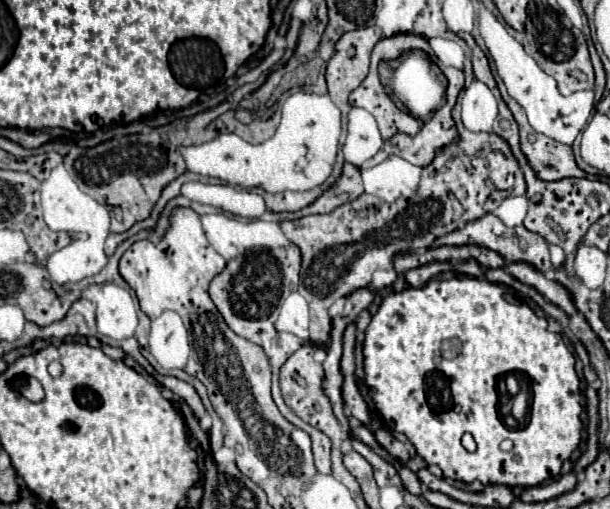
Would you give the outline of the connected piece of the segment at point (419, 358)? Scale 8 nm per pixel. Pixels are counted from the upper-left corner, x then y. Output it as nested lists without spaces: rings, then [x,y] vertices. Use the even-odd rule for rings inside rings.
[[[452,277],[452,279],[430,279],[424,287],[406,287],[404,291],[398,291],[398,293],[390,293],[382,299],[378,311],[372,315],[370,319],[370,325],[368,329],[364,331],[364,383],[368,385],[368,389],[372,391],[370,397],[378,409],[378,413],[382,415],[384,423],[388,429],[392,431],[398,431],[398,433],[404,433],[412,445],[416,447],[418,455],[428,463],[428,465],[438,465],[444,473],[444,477],[448,479],[454,479],[454,481],[464,481],[464,483],[472,483],[474,479],[478,479],[482,485],[490,485],[490,483],[500,483],[500,485],[508,485],[508,487],[514,487],[514,485],[520,485],[520,487],[534,487],[534,485],[540,485],[542,481],[546,479],[552,479],[560,473],[560,467],[566,459],[570,459],[570,455],[578,449],[580,445],[580,439],[582,439],[582,421],[580,421],[580,413],[582,413],[582,405],[580,405],[580,379],[574,371],[574,355],[568,351],[568,347],[564,345],[564,341],[560,339],[558,333],[550,333],[548,331],[548,323],[546,319],[538,317],[526,303],[510,303],[510,299],[506,299],[506,291],[502,289],[502,285],[498,283],[490,283],[486,279],[474,279],[474,277]],[[514,371],[522,371],[524,375],[530,377],[530,385],[532,385],[532,403],[534,411],[532,413],[532,423],[528,423],[526,427],[520,427],[520,429],[514,429],[514,427],[506,427],[502,425],[500,421],[500,415],[498,415],[498,409],[500,409],[500,389],[498,389],[498,381],[504,379],[508,373],[514,373]],[[464,433],[472,433],[474,441],[476,441],[476,451],[474,453],[468,453],[462,443],[460,443],[460,437]],[[504,439],[510,439],[514,443],[514,447],[510,451],[502,451],[500,449],[500,443]]]

